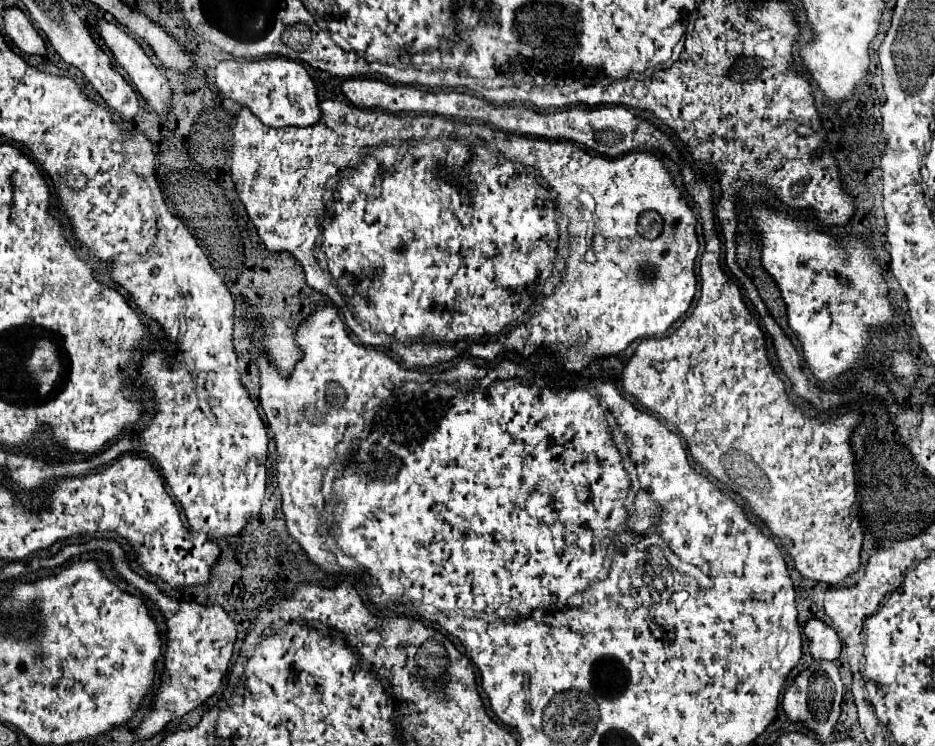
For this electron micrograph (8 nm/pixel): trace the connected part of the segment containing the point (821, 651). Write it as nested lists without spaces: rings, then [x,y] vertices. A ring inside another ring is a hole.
[[[809,618],[805,628],[803,628],[809,650],[813,658],[823,658],[823,660],[837,660],[841,652],[841,640],[833,628],[829,628],[823,620],[819,618]]]

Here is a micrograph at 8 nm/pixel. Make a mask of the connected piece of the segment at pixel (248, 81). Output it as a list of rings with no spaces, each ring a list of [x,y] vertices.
[[[287,58],[265,60],[223,60],[217,64],[215,82],[219,90],[233,102],[247,106],[263,124],[271,128],[283,126],[313,126],[321,120],[317,88],[309,72]]]

